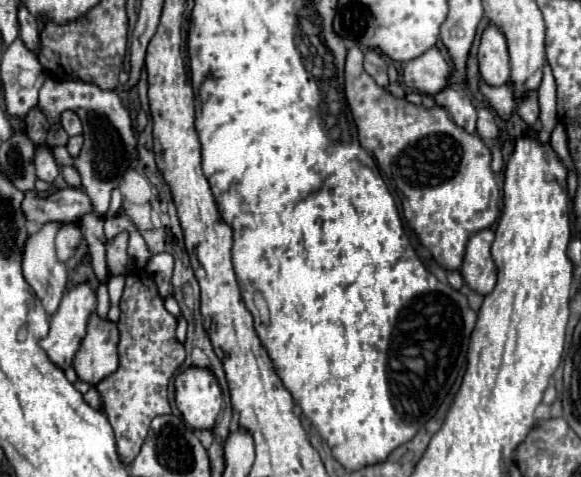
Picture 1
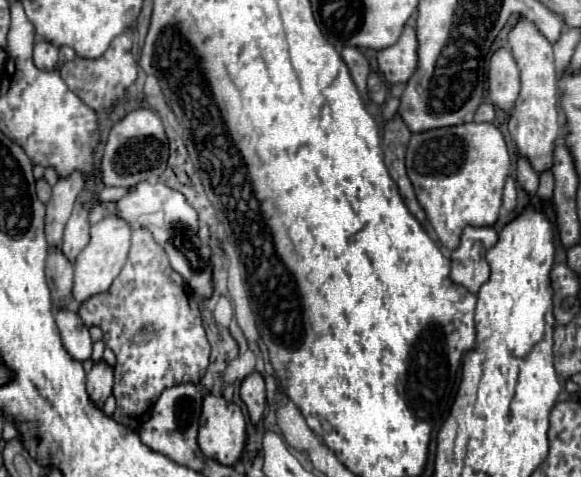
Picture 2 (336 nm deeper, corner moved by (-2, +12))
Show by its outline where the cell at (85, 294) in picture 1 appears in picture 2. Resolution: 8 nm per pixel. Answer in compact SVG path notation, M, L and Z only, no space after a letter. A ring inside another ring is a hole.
M111 212L109 216L105 216L103 220L99 220L97 224L91 226L91 242L83 248L83 252L79 252L79 256L75 260L73 296L79 304L95 294L109 290L111 282L117 278L117 274L121 272L121 268L127 262L129 246L131 246L131 228L115 212Z

